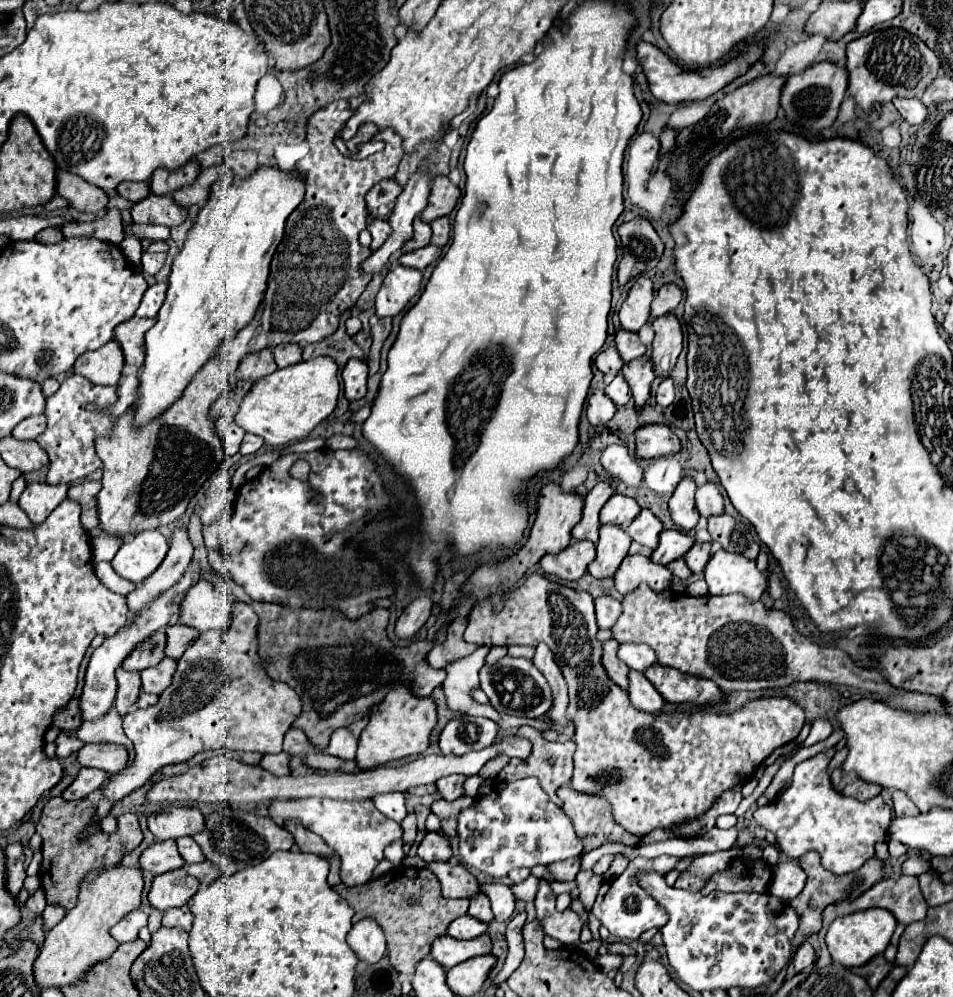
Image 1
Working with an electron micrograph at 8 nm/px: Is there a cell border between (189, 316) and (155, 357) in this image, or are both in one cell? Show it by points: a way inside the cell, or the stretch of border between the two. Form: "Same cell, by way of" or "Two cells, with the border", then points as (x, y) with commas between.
Same cell, by way of (171, 334)

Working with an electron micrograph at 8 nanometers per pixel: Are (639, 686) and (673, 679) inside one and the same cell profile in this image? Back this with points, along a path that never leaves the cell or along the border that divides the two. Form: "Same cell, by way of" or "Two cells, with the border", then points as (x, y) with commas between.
Two cells, with the border (645, 673), (648, 680), (652, 682), (653, 687), (656, 687), (656, 690), (659, 690), (660, 694), (667, 701)

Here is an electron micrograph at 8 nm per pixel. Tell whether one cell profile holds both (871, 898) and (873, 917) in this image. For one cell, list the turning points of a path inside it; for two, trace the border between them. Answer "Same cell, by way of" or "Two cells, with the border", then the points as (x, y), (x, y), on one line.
Two cells, with the border (826, 945), (825, 935), (830, 924), (836, 918), (847, 916), (852, 914), (852, 912), (867, 910), (868, 908), (885, 908), (894, 914), (899, 923)

